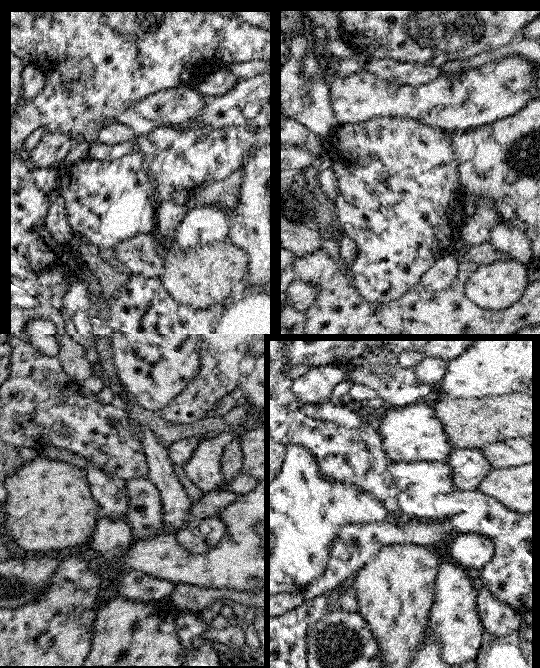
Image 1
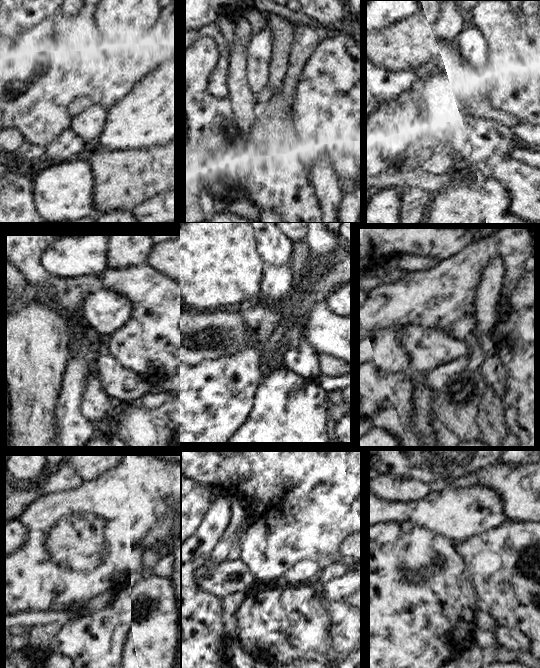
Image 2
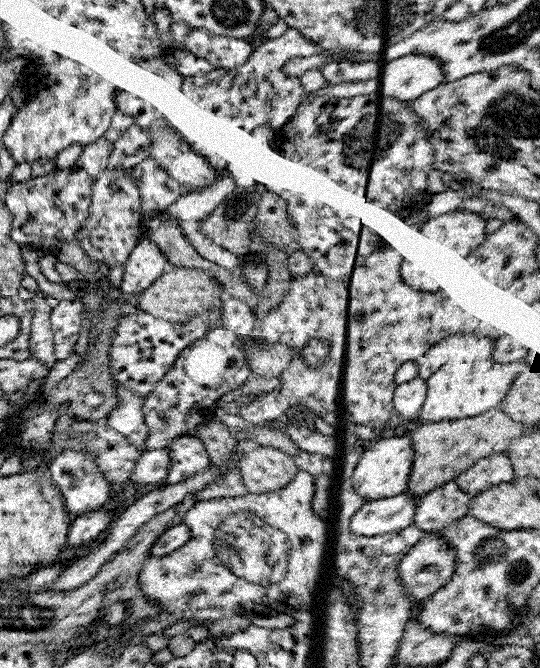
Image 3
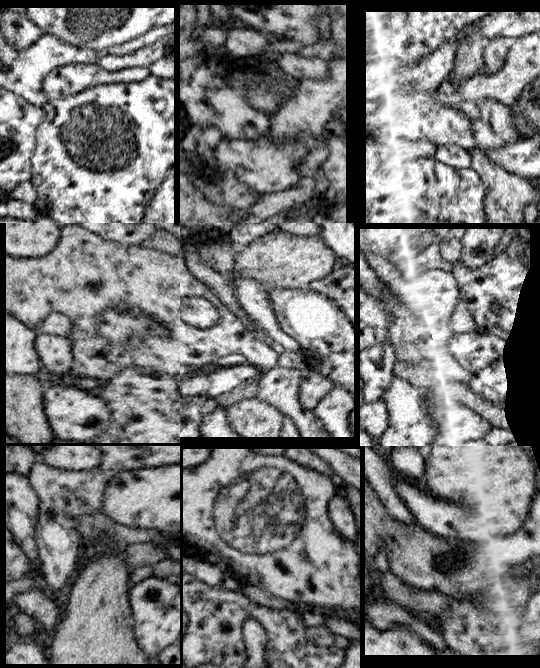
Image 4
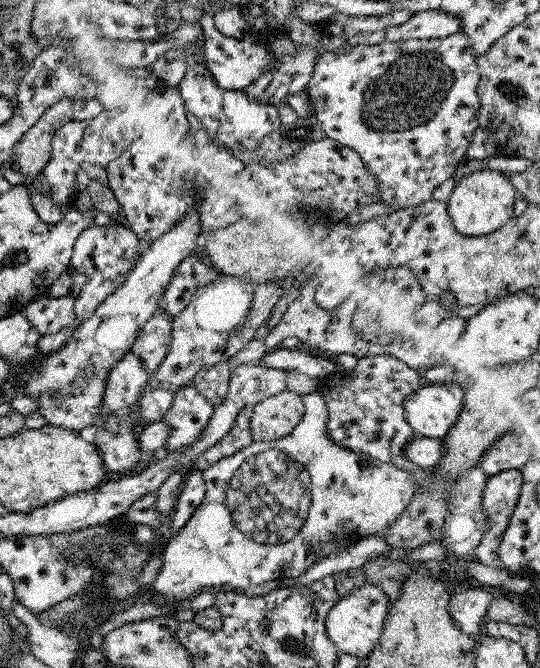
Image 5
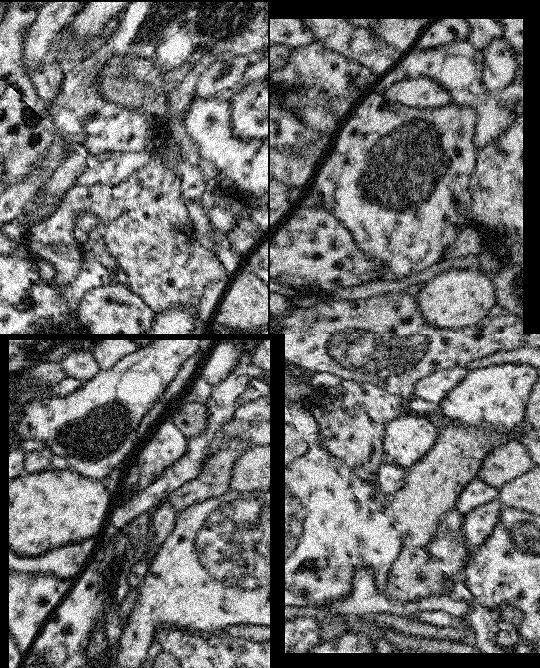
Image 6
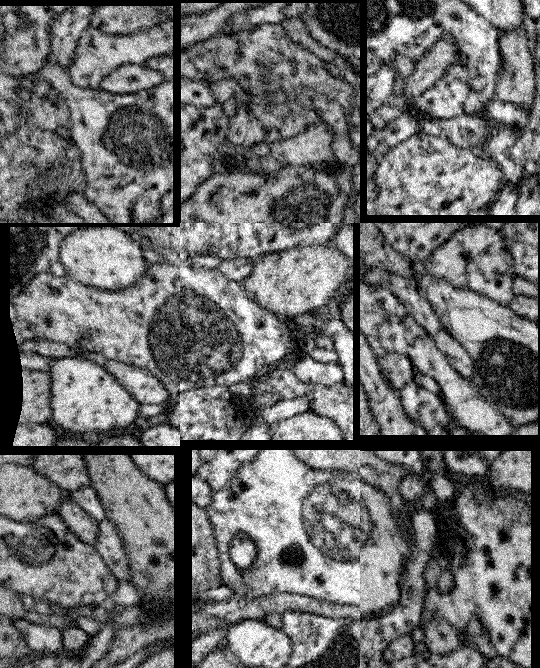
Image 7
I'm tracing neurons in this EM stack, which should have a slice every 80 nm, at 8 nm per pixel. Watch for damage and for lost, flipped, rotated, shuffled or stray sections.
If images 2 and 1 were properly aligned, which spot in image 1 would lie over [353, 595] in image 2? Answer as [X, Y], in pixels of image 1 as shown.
[164, 159]

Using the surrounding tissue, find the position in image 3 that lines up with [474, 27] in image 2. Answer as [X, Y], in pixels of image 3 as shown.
[241, 294]

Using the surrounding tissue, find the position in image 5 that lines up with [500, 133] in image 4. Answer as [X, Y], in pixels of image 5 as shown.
[39, 89]

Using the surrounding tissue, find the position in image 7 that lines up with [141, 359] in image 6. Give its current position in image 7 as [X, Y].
[466, 295]

